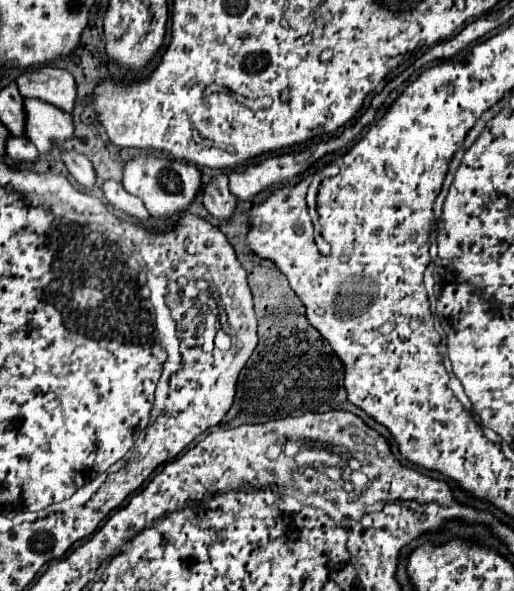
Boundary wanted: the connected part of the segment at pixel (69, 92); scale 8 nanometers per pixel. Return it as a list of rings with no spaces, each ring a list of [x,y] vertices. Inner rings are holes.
[[[44,65],[40,69],[20,73],[16,77],[16,83],[24,97],[42,99],[68,113],[74,107],[76,83],[74,83],[74,77],[66,69]]]

